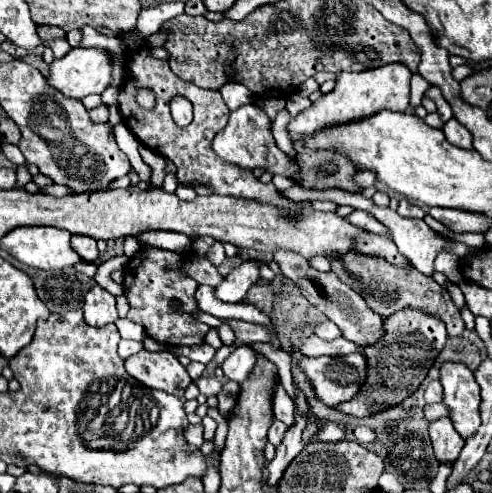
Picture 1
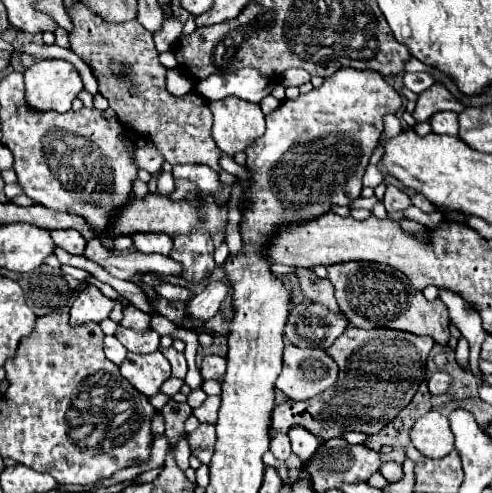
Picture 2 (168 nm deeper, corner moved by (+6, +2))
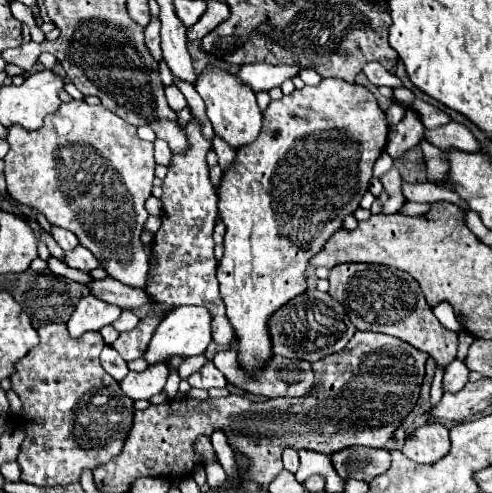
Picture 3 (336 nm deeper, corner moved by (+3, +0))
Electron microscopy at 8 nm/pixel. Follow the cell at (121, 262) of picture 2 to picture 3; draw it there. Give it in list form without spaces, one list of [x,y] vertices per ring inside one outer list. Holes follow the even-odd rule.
[[[78,245],[74,251],[64,253],[62,261],[64,261],[68,267],[80,269],[80,271],[90,271],[90,269],[96,269],[96,267],[98,267],[94,255],[92,255],[86,247],[82,247],[82,245]]]

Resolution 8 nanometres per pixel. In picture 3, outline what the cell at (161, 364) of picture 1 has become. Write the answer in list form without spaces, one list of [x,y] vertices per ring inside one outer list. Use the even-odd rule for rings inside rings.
[[[158,365],[158,367],[148,367],[142,373],[128,373],[126,379],[120,381],[120,389],[124,395],[130,399],[150,399],[152,395],[160,393],[166,385],[168,379],[168,367]]]

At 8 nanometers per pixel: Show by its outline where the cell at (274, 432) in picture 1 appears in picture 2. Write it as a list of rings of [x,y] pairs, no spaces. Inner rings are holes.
[[[277,433],[277,435],[273,435],[273,437],[271,437],[271,447],[269,447],[269,451],[271,451],[277,459],[285,461],[285,459],[289,457],[289,453],[291,453],[289,437],[287,437],[285,433]]]

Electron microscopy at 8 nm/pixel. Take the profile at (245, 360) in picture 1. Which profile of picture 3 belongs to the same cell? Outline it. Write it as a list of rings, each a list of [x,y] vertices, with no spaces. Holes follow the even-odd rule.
[[[206,363],[200,371],[192,373],[188,377],[190,387],[198,387],[198,389],[212,389],[212,387],[226,387],[226,379],[224,375],[214,367],[214,363]]]

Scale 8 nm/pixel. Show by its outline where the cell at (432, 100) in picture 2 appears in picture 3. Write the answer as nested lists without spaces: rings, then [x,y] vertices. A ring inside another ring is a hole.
[[[406,111],[404,119],[398,125],[392,125],[388,129],[388,143],[386,143],[386,153],[392,159],[402,157],[406,151],[416,147],[422,141],[424,127],[420,119],[416,119],[414,111]]]

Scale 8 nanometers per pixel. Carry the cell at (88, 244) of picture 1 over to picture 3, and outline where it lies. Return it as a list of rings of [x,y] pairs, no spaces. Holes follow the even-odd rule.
[[[52,227],[52,237],[64,251],[72,251],[78,245],[76,235],[72,231],[66,231],[66,229],[60,229],[60,227]]]

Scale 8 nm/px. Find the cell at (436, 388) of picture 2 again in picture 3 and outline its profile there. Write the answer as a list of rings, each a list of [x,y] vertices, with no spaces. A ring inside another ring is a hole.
[[[454,359],[444,371],[444,381],[442,381],[444,391],[452,391],[452,393],[460,391],[468,383],[468,375],[470,375],[468,367],[460,359]]]

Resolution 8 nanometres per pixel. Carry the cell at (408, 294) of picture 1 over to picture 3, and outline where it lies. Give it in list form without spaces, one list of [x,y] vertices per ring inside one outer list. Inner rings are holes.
[[[342,263],[330,269],[328,293],[344,305],[356,329],[400,337],[412,347],[428,353],[440,369],[446,369],[446,365],[456,359],[458,335],[448,331],[434,317],[432,307],[428,307],[416,279],[408,273],[374,263]]]

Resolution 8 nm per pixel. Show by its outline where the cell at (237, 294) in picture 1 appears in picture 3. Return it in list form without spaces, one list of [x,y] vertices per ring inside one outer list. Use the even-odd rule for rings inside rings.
[[[184,305],[184,307],[176,307],[174,311],[170,311],[160,327],[156,329],[156,335],[150,339],[146,351],[144,351],[144,359],[148,361],[148,365],[156,365],[156,363],[168,363],[172,357],[194,357],[194,355],[202,355],[206,351],[206,347],[210,345],[212,335],[210,335],[210,315],[206,307],[196,307],[196,305]]]

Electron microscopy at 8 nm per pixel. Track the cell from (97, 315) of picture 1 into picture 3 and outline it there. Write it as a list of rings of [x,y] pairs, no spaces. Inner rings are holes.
[[[94,295],[82,297],[80,303],[76,305],[70,321],[68,321],[68,331],[70,337],[78,339],[86,331],[100,331],[102,327],[114,323],[120,317],[122,309],[116,305],[108,305]]]

